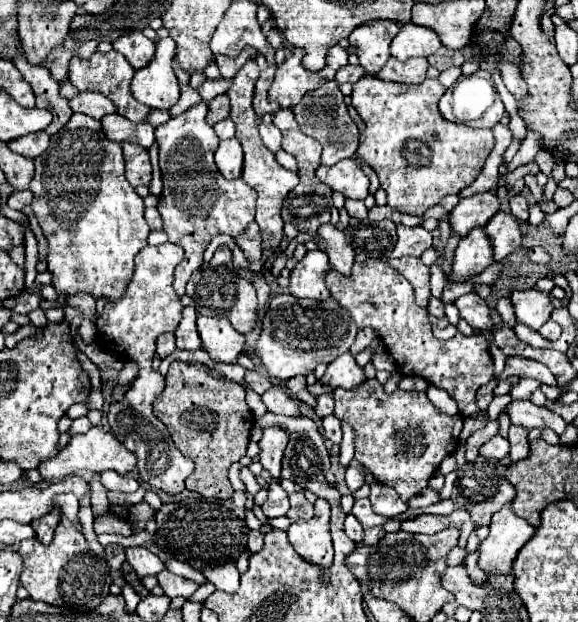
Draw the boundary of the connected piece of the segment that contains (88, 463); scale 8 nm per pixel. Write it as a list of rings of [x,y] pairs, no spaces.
[[[95,426],[85,434],[71,436],[69,444],[55,458],[41,462],[39,472],[41,472],[41,478],[45,482],[51,482],[51,480],[61,480],[61,478],[75,474],[75,472],[81,472],[81,470],[89,470],[89,472],[115,470],[115,472],[127,474],[129,470],[135,468],[135,464],[137,464],[137,458],[129,450],[125,450],[125,446],[121,446],[121,442],[117,442],[117,438],[111,432],[105,432],[105,430]]]

